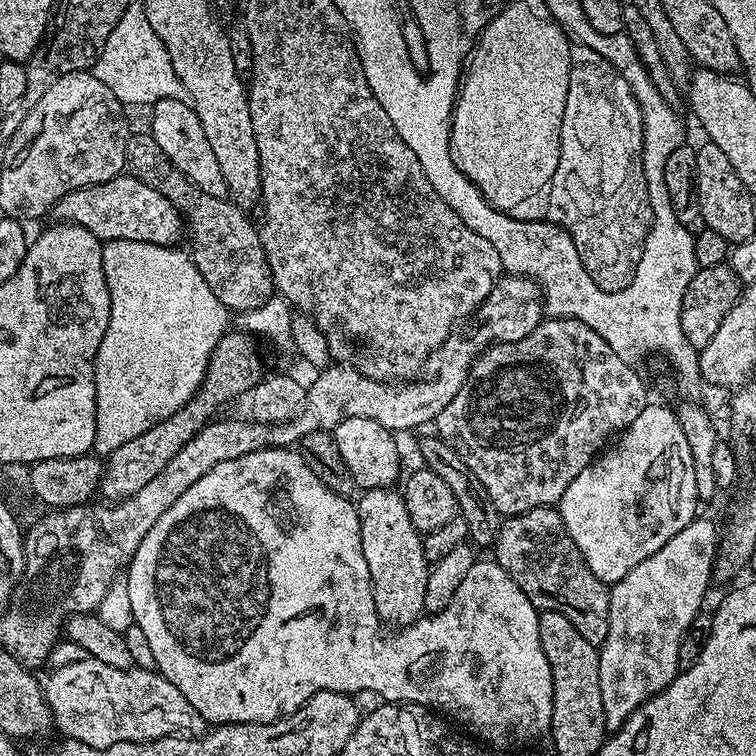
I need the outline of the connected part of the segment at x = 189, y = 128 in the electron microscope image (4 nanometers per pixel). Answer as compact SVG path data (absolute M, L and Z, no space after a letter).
M187 99L160 100L151 105L150 112L152 112L150 134L154 142L162 146L162 154L166 154L166 158L170 158L175 168L182 170L182 174L186 174L186 178L190 178L190 182L194 182L194 186L202 190L202 194L214 194L214 198L229 199L226 178L222 178L218 158L210 146L210 141L206 139L206 133L202 131L202 122L198 122L191 103Z

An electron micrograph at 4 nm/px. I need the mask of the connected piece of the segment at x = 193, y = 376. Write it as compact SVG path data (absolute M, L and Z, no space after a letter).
M110 240L104 244L102 266L106 274L106 286L110 290L110 322L106 326L106 334L102 334L102 342L98 346L98 354L94 361L96 365L94 448L101 457L107 458L114 450L118 450L118 446L130 442L130 438L138 438L138 434L146 434L146 430L150 430L159 420L170 418L170 414L182 410L182 406L186 406L186 402L190 402L190 398L198 390L208 369L210 358L214 354L214 346L218 346L224 333L229 331L230 313L228 308L222 306L222 302L218 302L218 298L214 298L214 290L210 290L210 286L206 286L206 278L202 278L202 274L198 274L198 266L194 266L191 255L187 251L179 252L180 250L176 246L163 248L150 242L134 242L133 240Z

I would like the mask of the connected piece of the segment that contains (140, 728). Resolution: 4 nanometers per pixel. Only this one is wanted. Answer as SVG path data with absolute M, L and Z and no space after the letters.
M85 658L78 662L70 662L62 668L55 669L51 673L53 676L46 680L46 699L49 708L52 711L52 723L58 729L60 727L60 736L69 740L77 740L78 742L86 742L86 746L94 746L95 748L105 748L106 746L114 746L118 742L138 742L139 740L161 740L164 736L175 736L177 734L187 734L189 737L195 738L205 731L206 721L200 717L198 710L194 710L194 706L190 706L190 702L186 702L186 698L182 698L182 694L178 690L178 686L174 686L161 676L159 672L147 672L135 666L131 668L115 668L114 666L106 666L106 662L98 662L91 658Z

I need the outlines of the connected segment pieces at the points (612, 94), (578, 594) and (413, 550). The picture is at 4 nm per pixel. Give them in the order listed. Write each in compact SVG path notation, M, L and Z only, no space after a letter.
M581 44L573 45L571 52L571 70L569 85L566 94L566 109L563 111L562 132L559 134L559 160L555 170L554 178L551 179L546 192L548 196L548 216L549 223L562 227L574 242L575 249L578 251L579 260L583 268L590 274L591 280L599 289L606 293L618 293L633 284L638 262L642 256L645 238L652 226L652 205L648 192L648 179L644 174L644 163L641 155L644 153L644 127L642 126L641 108L630 90L629 82L623 73L616 71L612 63L607 62L597 51L590 50Z
M555 507L535 508L517 516L507 517L498 530L498 538L494 545L494 559L502 566L502 570L506 570L508 579L518 582L522 594L530 598L530 602L537 610L566 614L566 618L574 622L578 634L582 634L586 642L597 646L603 644L610 614L609 585L598 579L594 570L590 570L590 566L586 566L586 558L582 558L578 546L574 546L574 538L570 538L560 513Z
M370 488L358 500L360 514L360 537L362 538L362 554L366 554L366 566L370 570L370 582L374 594L374 606L378 610L381 625L403 630L415 625L425 615L426 578L430 561L424 556L424 542L421 533L417 532L414 522L410 522L410 514L406 510L406 502L399 491L392 488Z

